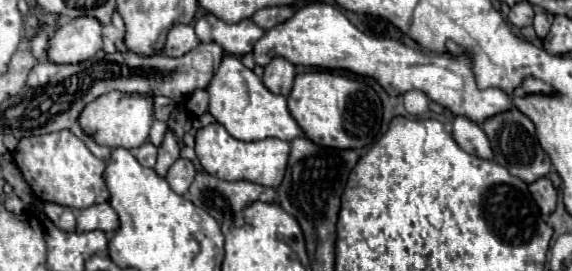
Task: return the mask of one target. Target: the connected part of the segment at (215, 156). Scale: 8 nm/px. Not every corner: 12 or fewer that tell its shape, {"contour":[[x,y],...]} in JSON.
{"contour":[[221,123],[197,131],[203,169],[279,187],[289,143],[239,141]]}

